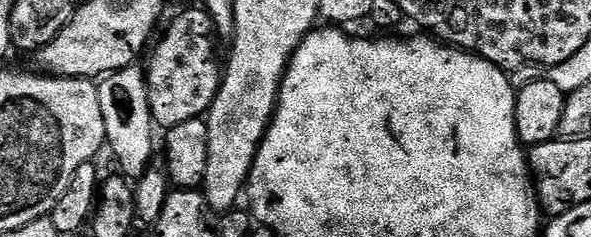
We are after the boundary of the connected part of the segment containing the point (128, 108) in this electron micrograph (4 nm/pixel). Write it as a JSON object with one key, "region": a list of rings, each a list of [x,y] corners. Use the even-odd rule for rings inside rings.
{"region":[[[135,64],[124,68],[123,70],[116,70],[112,74],[107,74],[98,82],[98,91],[100,92],[100,112],[104,112],[104,128],[106,129],[106,146],[108,150],[114,153],[114,158],[119,162],[121,173],[131,180],[141,178],[142,173],[146,171],[148,159],[146,159],[146,122],[148,126],[148,119],[150,118],[150,101],[148,100],[148,84],[146,83],[146,72],[141,65]]]}

